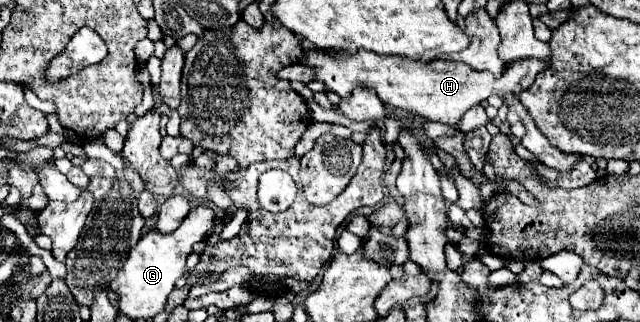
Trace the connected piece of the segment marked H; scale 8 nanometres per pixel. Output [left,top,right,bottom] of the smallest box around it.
[297,50,545,126]

